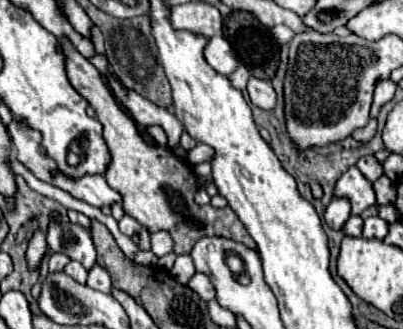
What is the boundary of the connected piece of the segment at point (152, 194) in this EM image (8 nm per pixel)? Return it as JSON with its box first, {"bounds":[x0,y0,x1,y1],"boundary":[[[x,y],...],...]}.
{"bounds":[59,38,257,254],"boundary":[[[59,38],[59,48],[67,60],[69,84],[89,102],[89,106],[95,110],[97,120],[103,124],[103,138],[107,140],[107,148],[111,152],[111,164],[107,166],[107,172],[103,176],[107,184],[123,196],[121,206],[125,214],[133,216],[149,232],[167,230],[175,240],[175,254],[189,254],[199,236],[213,236],[213,234],[233,238],[257,250],[253,238],[249,236],[249,232],[229,206],[213,208],[213,206],[197,206],[193,202],[197,190],[195,172],[183,158],[179,158],[167,146],[149,146],[141,138],[133,118],[127,116],[127,112],[123,112],[117,106],[115,96],[109,90],[103,74],[85,56],[75,52],[75,48],[67,44],[67,40]]]}

